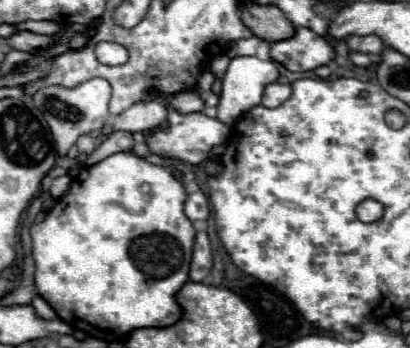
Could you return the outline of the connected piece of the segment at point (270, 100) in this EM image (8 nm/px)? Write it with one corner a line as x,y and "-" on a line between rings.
273,82
273,84
265,86
263,102
261,102
261,104
267,106
267,108
277,108
277,106
281,106
289,96
291,96
291,86
289,86
289,84

